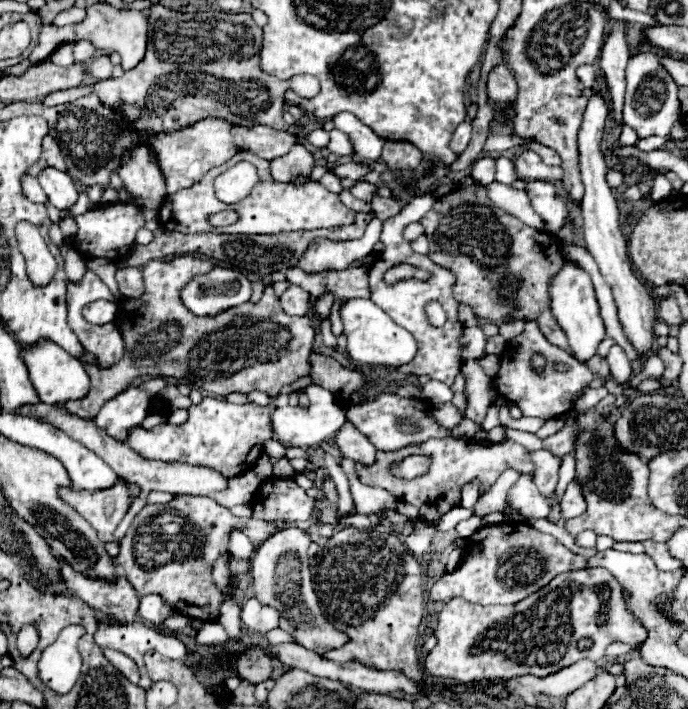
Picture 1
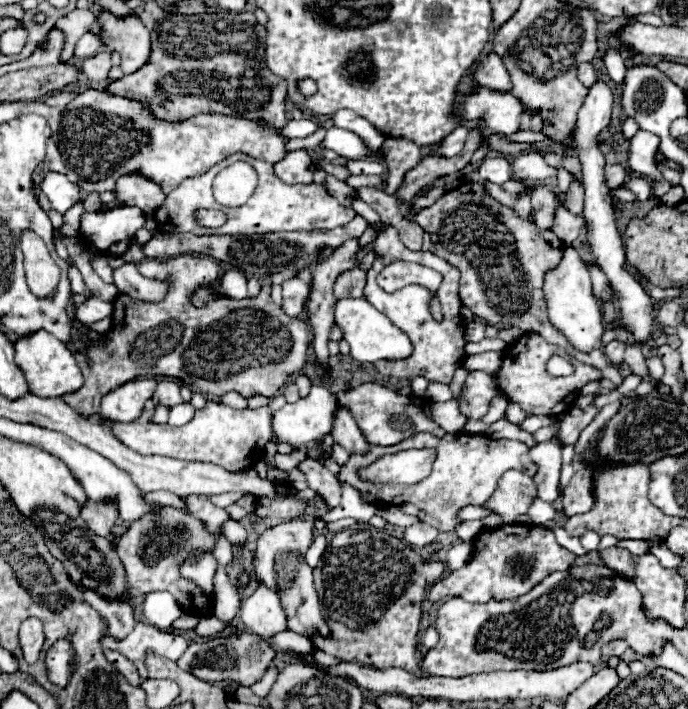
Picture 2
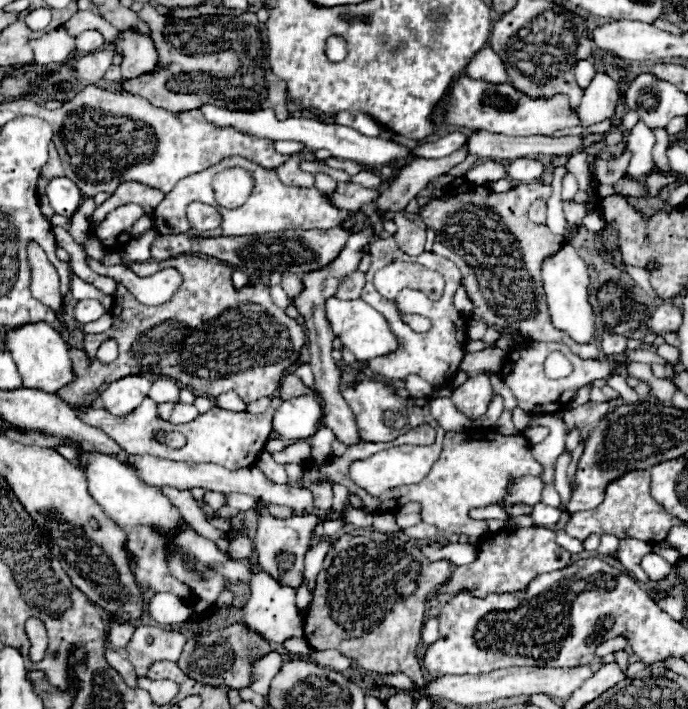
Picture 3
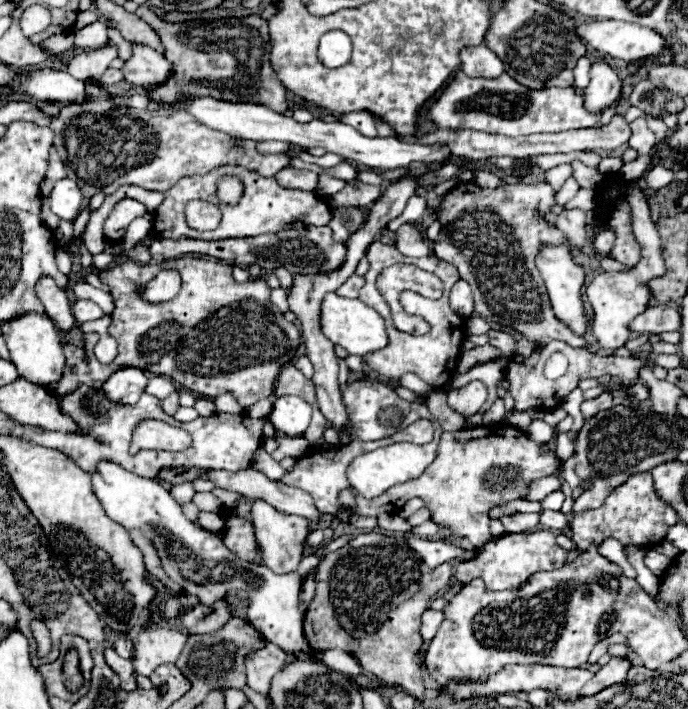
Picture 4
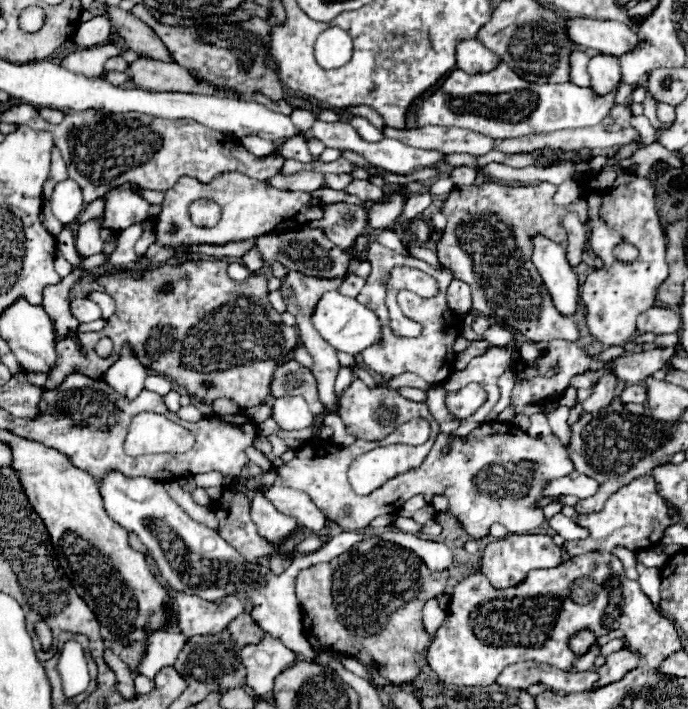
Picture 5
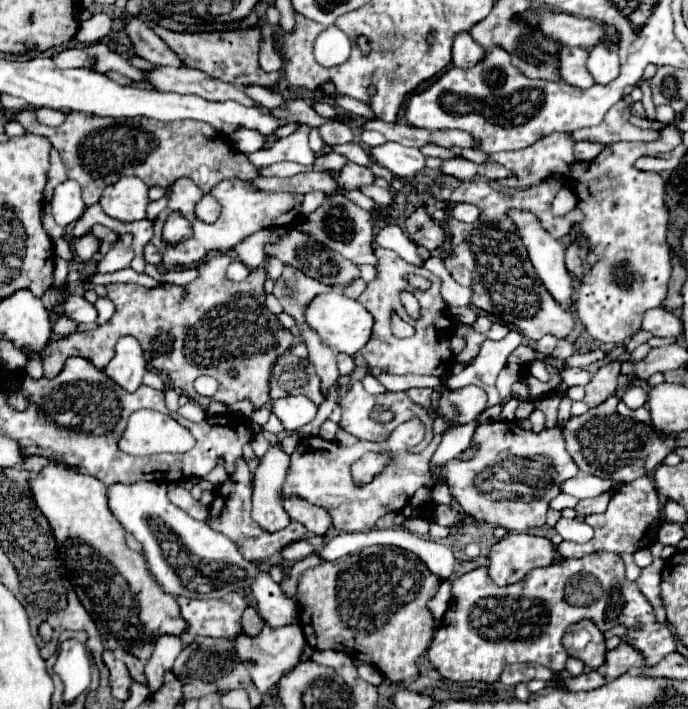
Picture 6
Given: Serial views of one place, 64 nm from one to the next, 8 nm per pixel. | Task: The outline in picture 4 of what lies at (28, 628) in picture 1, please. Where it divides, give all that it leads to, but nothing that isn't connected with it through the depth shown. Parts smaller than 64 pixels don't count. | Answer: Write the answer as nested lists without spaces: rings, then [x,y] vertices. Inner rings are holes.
[[[32,620],[30,622],[30,630],[32,630],[32,636],[38,644],[38,656],[46,656],[52,648],[52,642],[50,642],[50,630],[46,628],[46,624],[42,620]]]

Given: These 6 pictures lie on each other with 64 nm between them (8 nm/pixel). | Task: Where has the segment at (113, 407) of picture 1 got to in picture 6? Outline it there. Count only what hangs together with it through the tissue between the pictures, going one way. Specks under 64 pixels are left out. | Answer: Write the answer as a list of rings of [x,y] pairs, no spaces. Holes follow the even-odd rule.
[[[122,336],[116,344],[116,354],[106,366],[110,378],[114,378],[124,390],[136,390],[142,384],[142,374],[146,370],[144,352],[140,342],[132,336]]]

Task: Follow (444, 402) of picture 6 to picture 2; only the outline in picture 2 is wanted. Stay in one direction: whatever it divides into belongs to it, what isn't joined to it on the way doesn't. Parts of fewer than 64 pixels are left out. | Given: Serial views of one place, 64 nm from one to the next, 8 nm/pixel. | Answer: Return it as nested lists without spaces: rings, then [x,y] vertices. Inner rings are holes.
[[[470,372],[460,392],[458,406],[466,418],[480,420],[488,412],[491,400],[499,394],[492,376],[484,372]]]

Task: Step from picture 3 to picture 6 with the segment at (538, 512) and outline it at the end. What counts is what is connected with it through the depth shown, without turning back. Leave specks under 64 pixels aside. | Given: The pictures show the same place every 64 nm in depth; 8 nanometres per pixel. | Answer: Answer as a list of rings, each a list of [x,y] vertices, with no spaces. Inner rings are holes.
[[[560,518],[560,520],[558,520],[556,532],[558,532],[564,540],[578,542],[578,544],[584,544],[584,542],[588,542],[588,540],[594,538],[592,526],[588,526],[588,524],[584,524],[584,522],[578,522],[578,520],[568,520],[568,518]]]

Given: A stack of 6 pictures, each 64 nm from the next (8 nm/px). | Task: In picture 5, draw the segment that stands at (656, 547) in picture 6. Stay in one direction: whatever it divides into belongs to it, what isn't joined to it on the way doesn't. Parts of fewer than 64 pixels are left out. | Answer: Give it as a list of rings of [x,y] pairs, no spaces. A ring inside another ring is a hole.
[[[638,564],[638,574],[640,574],[640,578],[638,578],[640,588],[650,598],[650,602],[656,606],[656,610],[662,612],[660,610],[660,582],[662,582],[660,570],[658,568],[646,568],[646,566]]]

